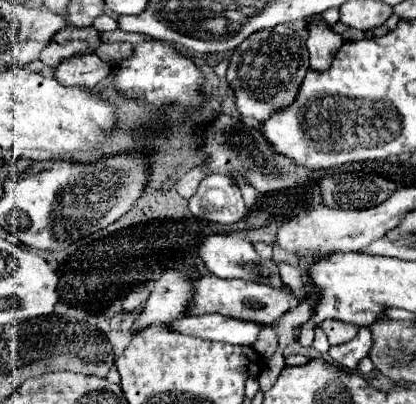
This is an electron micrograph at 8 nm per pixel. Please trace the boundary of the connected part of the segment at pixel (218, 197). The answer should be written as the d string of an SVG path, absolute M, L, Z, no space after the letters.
M223 175L205 177L199 183L195 197L191 197L189 209L199 219L225 225L237 223L247 213L239 187Z

